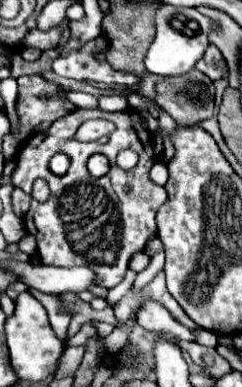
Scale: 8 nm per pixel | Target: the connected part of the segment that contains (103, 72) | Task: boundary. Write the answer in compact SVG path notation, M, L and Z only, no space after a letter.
M98 36L92 42L84 44L82 48L78 48L70 54L58 56L52 62L52 70L58 76L66 76L72 80L118 84L118 86L126 86L126 88L136 86L140 82L138 74L114 70L104 58L98 58L98 54L106 50L106 46L108 46L108 40L104 36Z

